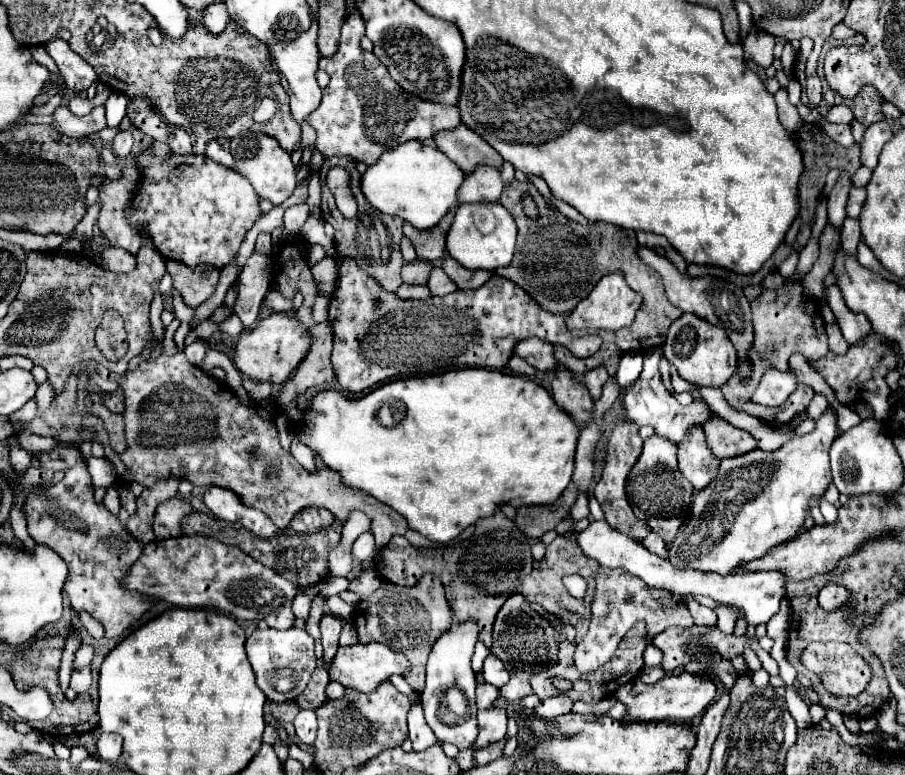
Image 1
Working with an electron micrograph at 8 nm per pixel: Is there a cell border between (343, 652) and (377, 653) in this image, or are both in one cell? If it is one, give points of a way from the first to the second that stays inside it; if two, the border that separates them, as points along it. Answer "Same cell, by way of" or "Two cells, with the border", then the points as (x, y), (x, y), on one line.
Same cell, by way of (356, 666)

